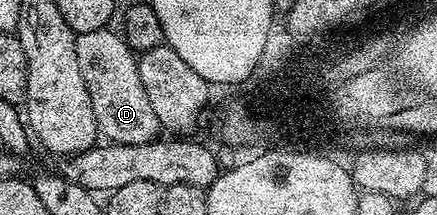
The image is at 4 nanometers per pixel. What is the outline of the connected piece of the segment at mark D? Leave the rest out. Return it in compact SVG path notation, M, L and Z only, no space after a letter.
M106 27L96 32L78 33L75 38L77 63L81 65L85 86L89 86L89 102L93 102L93 114L97 118L100 137L113 144L144 144L160 135L159 119L157 114L153 114L153 106L149 106L149 94L145 94L145 86L141 86L136 53L118 31L111 31L110 27Z

